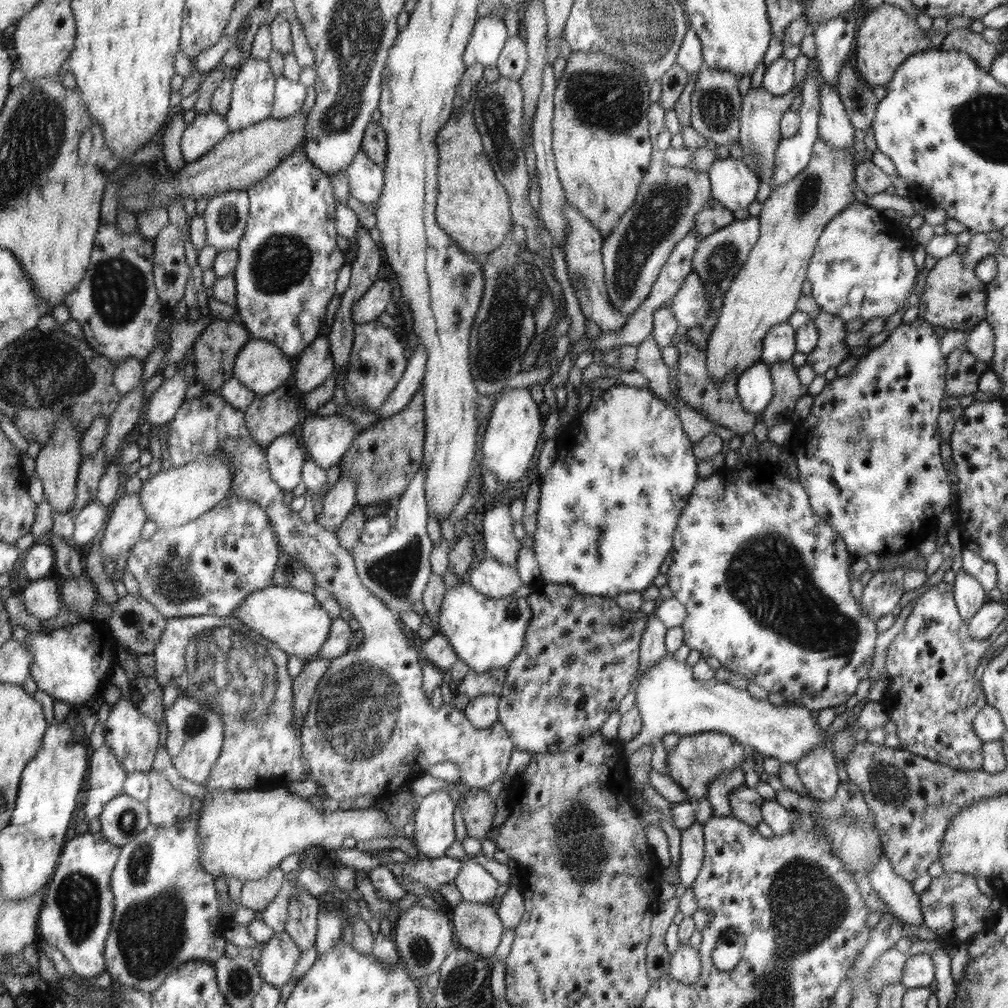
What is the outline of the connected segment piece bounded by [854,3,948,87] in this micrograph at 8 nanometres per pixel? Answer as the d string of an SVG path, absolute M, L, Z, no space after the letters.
M886 3L864 18L864 22L860 24L858 36L855 38L856 56L854 58L857 66L855 70L866 84L871 87L888 85L899 66L912 54L941 47L948 29L928 27L928 29L920 30L916 24L917 21L908 18L904 10Z

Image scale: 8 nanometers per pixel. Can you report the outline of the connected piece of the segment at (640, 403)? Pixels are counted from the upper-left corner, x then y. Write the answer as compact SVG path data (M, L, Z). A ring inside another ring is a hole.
M614 385L604 390L603 395L597 399L592 398L589 407L582 412L577 419L578 423L572 423L569 427L569 433L572 438L569 439L566 450L557 452L556 460L545 474L538 478L540 485L540 499L537 514L537 529L534 532L533 540L535 542L532 549L536 553L542 582L546 584L558 584L572 586L581 594L616 598L620 594L642 592L652 584L652 578L658 576L658 568L664 562L664 558L670 554L672 546L672 534L674 528L678 528L679 518L682 516L683 508L690 501L692 491L695 490L696 482L699 482L697 474L698 458L694 452L693 442L684 432L681 420L677 414L677 409L670 406L666 401L657 396L649 388L629 387L628 385Z

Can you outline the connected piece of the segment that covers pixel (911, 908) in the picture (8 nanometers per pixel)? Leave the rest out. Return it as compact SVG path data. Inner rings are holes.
M886 854L867 872L879 898L889 906L890 912L902 923L919 927L923 923L923 912L912 883L906 882L895 872Z

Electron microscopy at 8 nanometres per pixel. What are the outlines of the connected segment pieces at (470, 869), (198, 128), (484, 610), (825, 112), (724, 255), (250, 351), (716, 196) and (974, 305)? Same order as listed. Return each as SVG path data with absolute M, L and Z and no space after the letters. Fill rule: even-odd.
M466 857L461 871L455 878L455 884L462 894L464 902L476 904L494 904L498 882L478 864Z
M212 111L207 114L197 114L181 138L184 160L187 163L200 160L230 133L230 129L224 115Z
M461 582L451 588L445 589L442 597L442 605L439 614L439 632L450 641L457 658L478 674L489 670L508 668L511 662L521 653L526 641L528 625L531 622L531 606L527 598L517 598L516 596L502 599L488 598L480 594L470 582Z
M821 80L819 102L818 136L829 146L835 148L853 149L854 130L851 118L848 116L847 106L843 102L839 91L831 83Z
M750 216L743 220L736 219L731 225L700 240L691 264L692 270L700 277L700 282L707 286L709 282L720 283L728 276L738 276L739 270L747 263L751 251L759 241L762 232L760 228L759 218Z
M252 339L235 358L233 376L256 395L270 394L292 374L290 357L274 342Z
M717 158L707 173L711 181L711 198L728 210L748 208L756 200L761 179L742 158Z
M1000 230L972 233L972 241L970 241L964 255L954 253L938 259L932 269L926 270L917 305L918 316L931 323L932 326L943 326L946 330L961 330L964 333L972 330L972 327L975 327L979 322L984 321L988 296L987 283L982 282L976 276L975 268L980 260L996 255L1003 238Z

